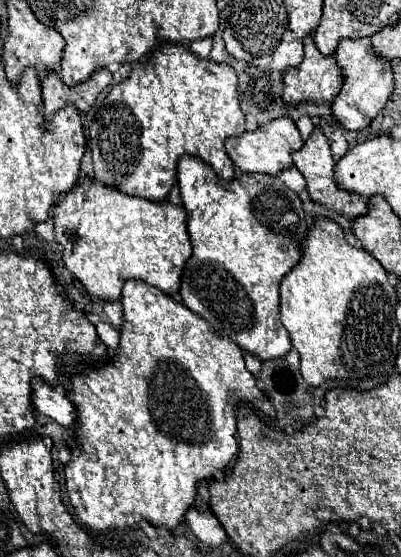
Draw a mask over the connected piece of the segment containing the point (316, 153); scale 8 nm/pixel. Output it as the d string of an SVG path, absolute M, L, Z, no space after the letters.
M316 128L312 132L312 136L304 142L304 146L298 150L298 152L292 152L292 160L294 160L294 166L302 172L302 176L306 178L306 184L308 184L308 194L312 198L312 202L320 204L322 208L326 210L332 210L340 216L348 216L348 218L358 218L358 216L364 216L368 212L366 208L366 198L362 196L356 196L352 192L344 192L340 188L336 188L336 182L334 182L334 160L332 160L332 152L330 152L330 142L328 138L322 134L320 128Z

